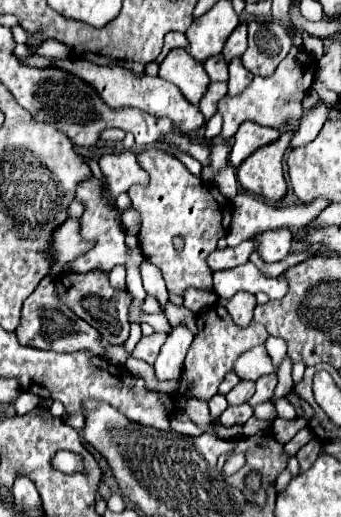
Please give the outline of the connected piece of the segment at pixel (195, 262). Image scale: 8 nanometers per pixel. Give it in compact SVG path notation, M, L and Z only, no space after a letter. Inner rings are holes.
M149 147L139 153L139 165L149 173L149 185L145 189L133 187L129 197L141 215L139 247L145 259L161 269L167 289L173 295L183 295L189 287L211 289L213 273L207 267L207 255L215 251L217 241L229 233L233 217L229 201L215 185L203 183L167 151ZM175 237L183 237L181 247L175 245Z

